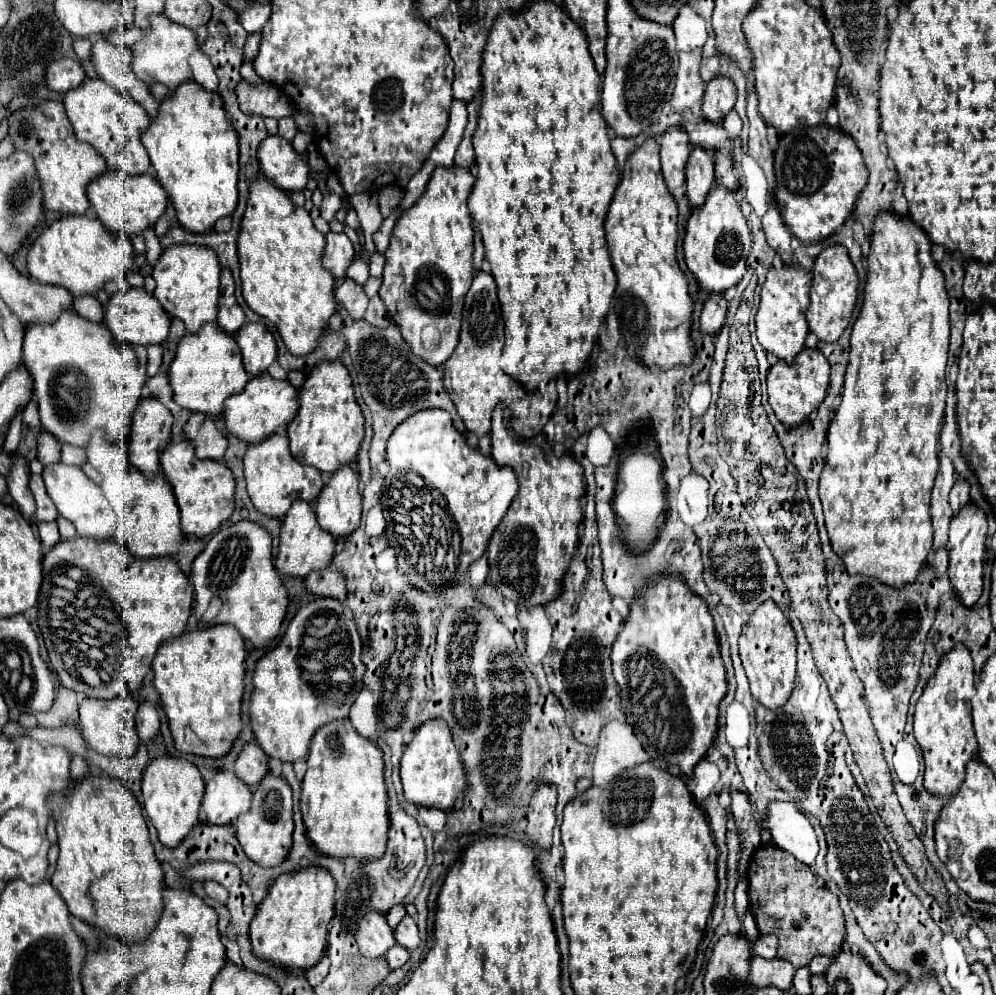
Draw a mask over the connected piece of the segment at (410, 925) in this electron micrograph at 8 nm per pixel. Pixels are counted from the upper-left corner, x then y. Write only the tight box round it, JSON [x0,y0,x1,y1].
[395,916,419,950]

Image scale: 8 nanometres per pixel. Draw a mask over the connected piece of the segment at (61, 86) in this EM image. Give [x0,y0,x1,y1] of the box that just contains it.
[45,58,85,92]

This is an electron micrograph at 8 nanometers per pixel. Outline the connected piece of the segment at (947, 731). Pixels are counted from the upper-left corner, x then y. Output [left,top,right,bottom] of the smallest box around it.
[913,642,977,796]

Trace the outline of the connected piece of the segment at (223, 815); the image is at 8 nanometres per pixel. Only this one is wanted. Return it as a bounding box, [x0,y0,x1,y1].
[203,770,251,824]

